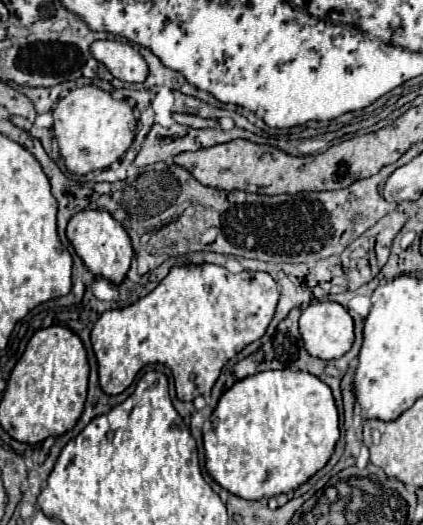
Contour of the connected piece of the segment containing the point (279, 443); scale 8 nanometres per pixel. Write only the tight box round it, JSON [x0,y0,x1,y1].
[204,368,340,500]

